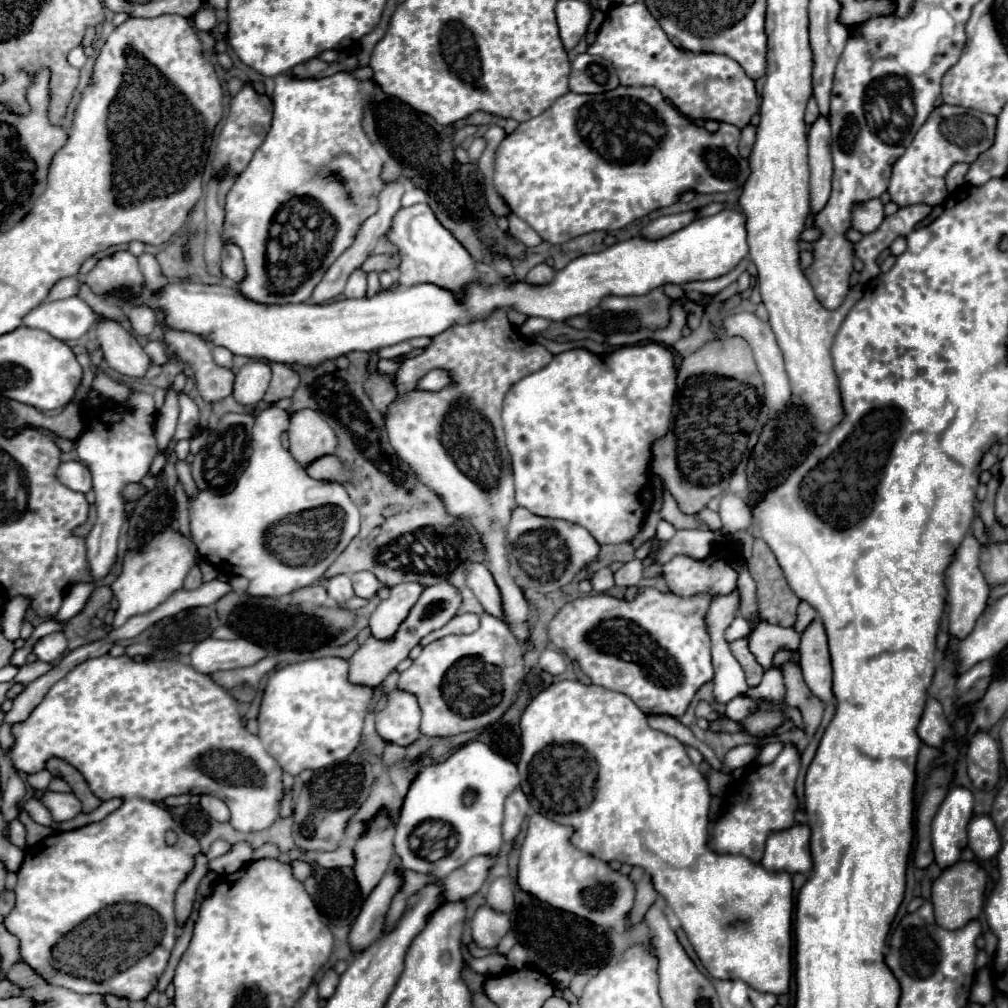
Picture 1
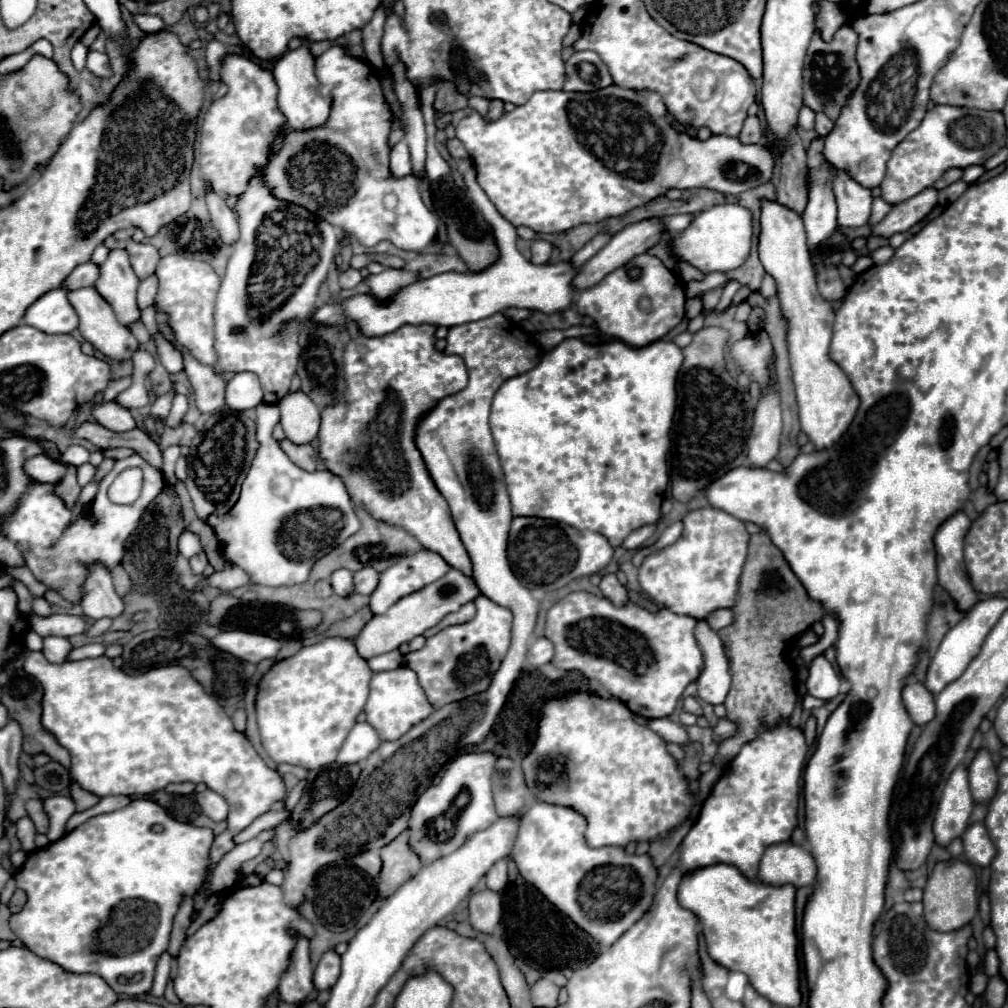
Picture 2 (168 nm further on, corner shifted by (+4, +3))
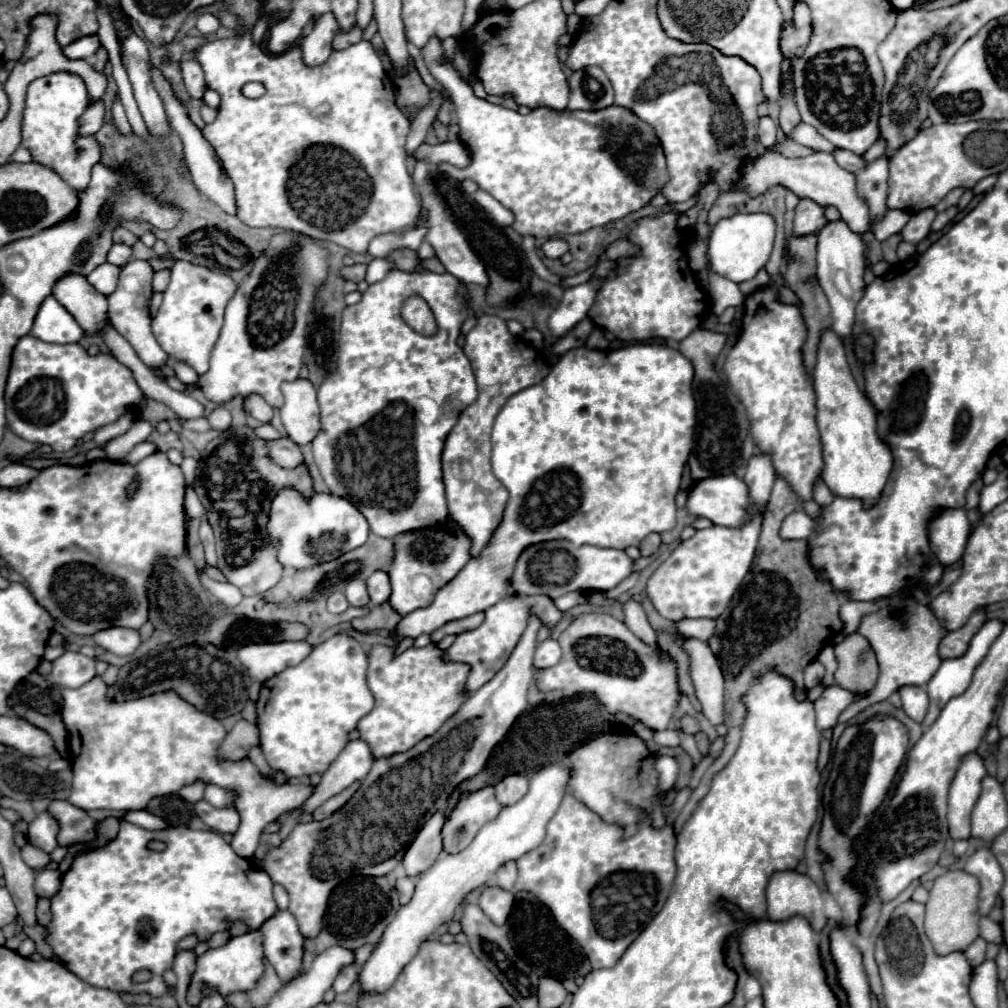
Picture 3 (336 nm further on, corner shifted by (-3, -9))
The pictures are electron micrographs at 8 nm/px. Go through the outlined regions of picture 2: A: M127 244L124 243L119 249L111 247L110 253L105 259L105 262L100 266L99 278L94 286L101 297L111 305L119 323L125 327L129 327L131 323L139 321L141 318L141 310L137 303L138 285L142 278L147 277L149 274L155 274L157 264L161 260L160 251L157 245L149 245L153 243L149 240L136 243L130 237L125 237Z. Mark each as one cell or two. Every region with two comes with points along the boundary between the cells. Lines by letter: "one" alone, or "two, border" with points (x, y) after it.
A: two, border (122, 247), (126, 250), (132, 270), (140, 279)

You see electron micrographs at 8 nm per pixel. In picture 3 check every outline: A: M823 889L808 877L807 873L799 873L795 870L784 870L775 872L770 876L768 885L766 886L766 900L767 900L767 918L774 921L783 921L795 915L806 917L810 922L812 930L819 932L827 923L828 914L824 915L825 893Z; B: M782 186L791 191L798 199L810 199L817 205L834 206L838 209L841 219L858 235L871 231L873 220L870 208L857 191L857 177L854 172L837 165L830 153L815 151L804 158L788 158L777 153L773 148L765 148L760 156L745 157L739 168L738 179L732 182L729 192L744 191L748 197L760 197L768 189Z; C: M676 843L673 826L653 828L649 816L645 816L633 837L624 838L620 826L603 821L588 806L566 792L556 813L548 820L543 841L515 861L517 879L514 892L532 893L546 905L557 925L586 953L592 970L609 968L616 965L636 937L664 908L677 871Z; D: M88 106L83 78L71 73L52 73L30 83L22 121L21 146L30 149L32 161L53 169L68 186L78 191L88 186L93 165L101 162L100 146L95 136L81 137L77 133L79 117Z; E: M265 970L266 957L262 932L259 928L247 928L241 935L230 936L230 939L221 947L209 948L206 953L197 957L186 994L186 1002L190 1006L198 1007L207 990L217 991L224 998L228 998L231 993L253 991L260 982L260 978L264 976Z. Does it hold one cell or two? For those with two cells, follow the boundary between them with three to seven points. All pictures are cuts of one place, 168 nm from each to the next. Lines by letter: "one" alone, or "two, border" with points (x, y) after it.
A: one
B: one
C: one
D: one
E: one

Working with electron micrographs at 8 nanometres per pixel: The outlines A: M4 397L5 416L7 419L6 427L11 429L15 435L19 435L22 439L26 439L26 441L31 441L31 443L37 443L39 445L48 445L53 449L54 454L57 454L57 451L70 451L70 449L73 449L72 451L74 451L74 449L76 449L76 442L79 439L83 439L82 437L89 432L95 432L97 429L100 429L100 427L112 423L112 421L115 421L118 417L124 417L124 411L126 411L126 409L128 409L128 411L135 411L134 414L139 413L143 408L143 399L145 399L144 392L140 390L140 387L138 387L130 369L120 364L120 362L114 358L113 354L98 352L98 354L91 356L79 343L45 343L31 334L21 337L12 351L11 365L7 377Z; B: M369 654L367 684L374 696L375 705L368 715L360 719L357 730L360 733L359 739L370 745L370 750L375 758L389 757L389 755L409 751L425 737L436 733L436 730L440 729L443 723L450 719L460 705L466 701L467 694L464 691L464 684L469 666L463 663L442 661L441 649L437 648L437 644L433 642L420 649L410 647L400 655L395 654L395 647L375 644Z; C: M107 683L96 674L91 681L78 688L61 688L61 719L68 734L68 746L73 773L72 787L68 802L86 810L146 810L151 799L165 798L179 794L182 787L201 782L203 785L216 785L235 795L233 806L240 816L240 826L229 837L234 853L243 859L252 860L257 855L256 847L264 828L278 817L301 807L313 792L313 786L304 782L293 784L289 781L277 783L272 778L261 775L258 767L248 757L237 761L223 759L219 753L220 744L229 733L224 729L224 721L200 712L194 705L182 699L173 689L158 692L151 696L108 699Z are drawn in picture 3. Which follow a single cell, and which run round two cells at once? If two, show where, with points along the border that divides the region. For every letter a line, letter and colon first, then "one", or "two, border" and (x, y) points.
A: one
B: one
C: one

